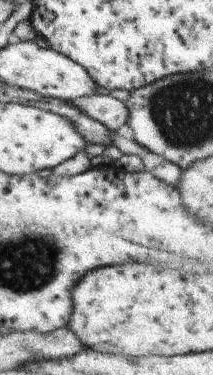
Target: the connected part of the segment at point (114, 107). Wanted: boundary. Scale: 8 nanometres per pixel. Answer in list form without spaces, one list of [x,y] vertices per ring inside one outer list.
[[[91,95],[66,101],[66,103],[71,103],[93,120],[104,124],[111,131],[116,131],[119,126],[127,123],[127,105],[111,95]]]

